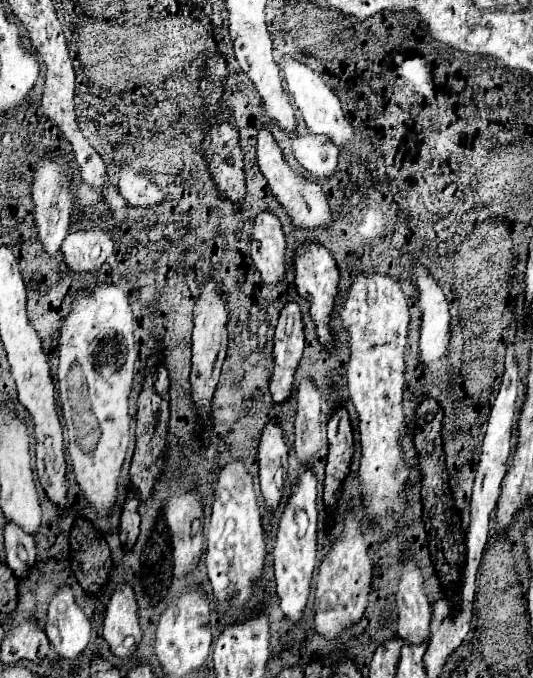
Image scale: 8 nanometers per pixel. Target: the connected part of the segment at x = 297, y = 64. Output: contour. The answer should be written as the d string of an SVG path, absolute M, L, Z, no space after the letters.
M276 58L278 66L280 66L280 74L284 76L284 82L288 86L288 92L290 96L294 98L294 104L298 106L308 130L312 134L326 134L334 144L338 146L344 146L348 142L354 140L354 130L350 126L350 122L346 120L344 112L342 112L342 106L340 106L340 100L338 96L324 84L324 80L312 72L304 62L300 60L294 60L294 58Z

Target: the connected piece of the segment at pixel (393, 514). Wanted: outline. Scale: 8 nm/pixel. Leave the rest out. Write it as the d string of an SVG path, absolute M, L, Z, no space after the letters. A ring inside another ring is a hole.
M356 274L350 282L340 320L348 332L350 360L348 360L348 390L358 410L360 428L360 480L368 514L380 524L382 534L390 534L404 510L404 484L408 482L408 468L404 466L404 452L398 438L404 434L402 390L404 390L404 356L408 332L408 304L398 282L388 274Z

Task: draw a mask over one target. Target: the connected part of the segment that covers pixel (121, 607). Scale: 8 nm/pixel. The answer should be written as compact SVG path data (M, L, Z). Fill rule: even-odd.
M122 582L110 596L104 612L104 640L120 658L130 658L142 640L136 592L130 582Z

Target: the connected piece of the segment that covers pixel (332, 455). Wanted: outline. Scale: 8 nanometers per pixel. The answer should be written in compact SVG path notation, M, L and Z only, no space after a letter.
M344 404L336 406L328 418L328 456L326 456L326 482L324 482L324 502L328 508L336 506L340 484L348 474L352 460L352 424Z

